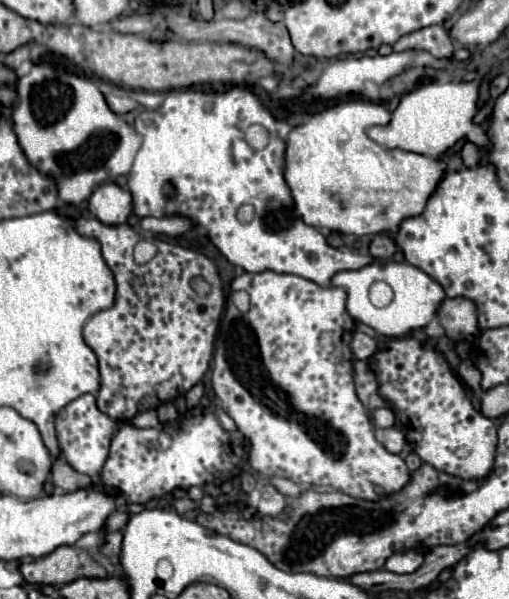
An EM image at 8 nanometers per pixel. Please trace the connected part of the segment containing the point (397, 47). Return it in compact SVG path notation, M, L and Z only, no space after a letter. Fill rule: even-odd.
M429 25L401 37L393 45L393 51L427 51L439 59L439 57L451 57L453 41L445 27Z

